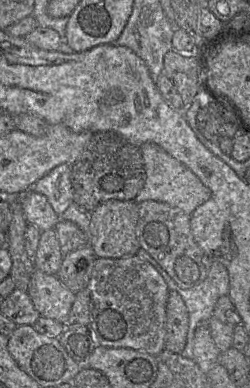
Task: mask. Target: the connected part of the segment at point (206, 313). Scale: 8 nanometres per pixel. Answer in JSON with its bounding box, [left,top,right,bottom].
[138,247,229,355]

